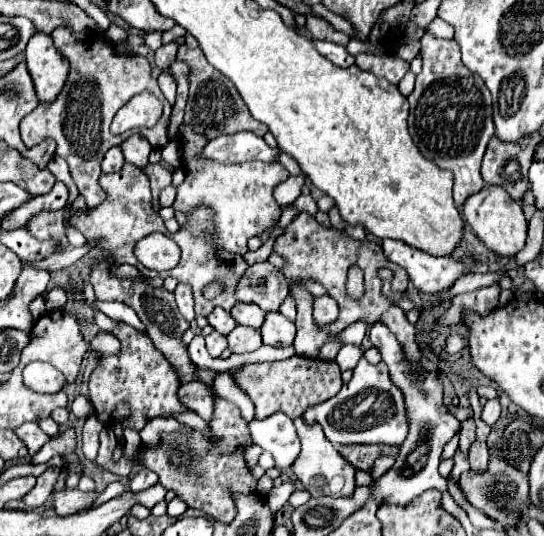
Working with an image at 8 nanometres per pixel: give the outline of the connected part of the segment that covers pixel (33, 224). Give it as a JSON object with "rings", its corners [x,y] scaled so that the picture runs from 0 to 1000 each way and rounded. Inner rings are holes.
{"rings":[[[83,394],[72,397],[64,405],[57,405],[57,412],[50,416],[57,438],[64,438],[68,446],[94,446],[105,442],[112,446],[112,461],[123,465],[123,442],[119,442],[119,416],[116,416],[116,401],[119,394]]]}

